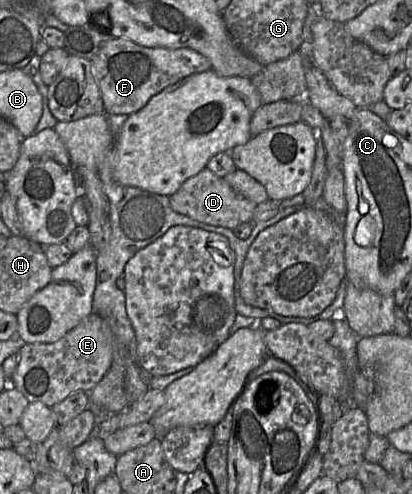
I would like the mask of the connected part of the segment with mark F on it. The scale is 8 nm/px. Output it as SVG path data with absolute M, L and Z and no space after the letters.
M112 38L90 60L92 75L99 87L104 113L131 115L169 86L211 69L209 60L189 48L143 47L130 40Z

